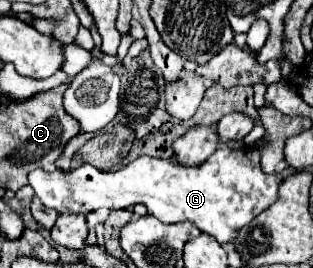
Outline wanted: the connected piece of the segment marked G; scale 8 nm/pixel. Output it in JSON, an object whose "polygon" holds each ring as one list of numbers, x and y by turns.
{"polygon":[[219,146,217,152,205,160,199,166,183,166,177,160,163,160,163,158,151,158,151,156,141,156,135,162,127,164,125,168,117,172,101,172,95,166,83,164,77,170,53,170,45,172,43,168,33,170,29,174,29,184,33,186,35,194,43,202,43,206,57,210,59,214,67,212,93,212,97,208,131,208,135,204,145,204,149,214,157,216,165,224,173,222,183,222,191,220,201,232,207,232,215,236,221,244,235,242,239,236,239,230,247,226,263,208,269,208,277,198,279,198,279,178,273,174,265,174,261,170,259,162,259,152,257,148,245,148,245,150,229,150,227,146]]}

